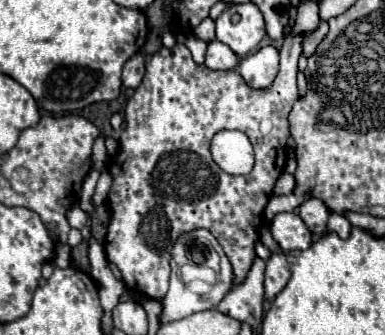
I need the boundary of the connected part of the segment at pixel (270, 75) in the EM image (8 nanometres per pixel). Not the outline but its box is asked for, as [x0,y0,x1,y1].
[237,47,279,91]

